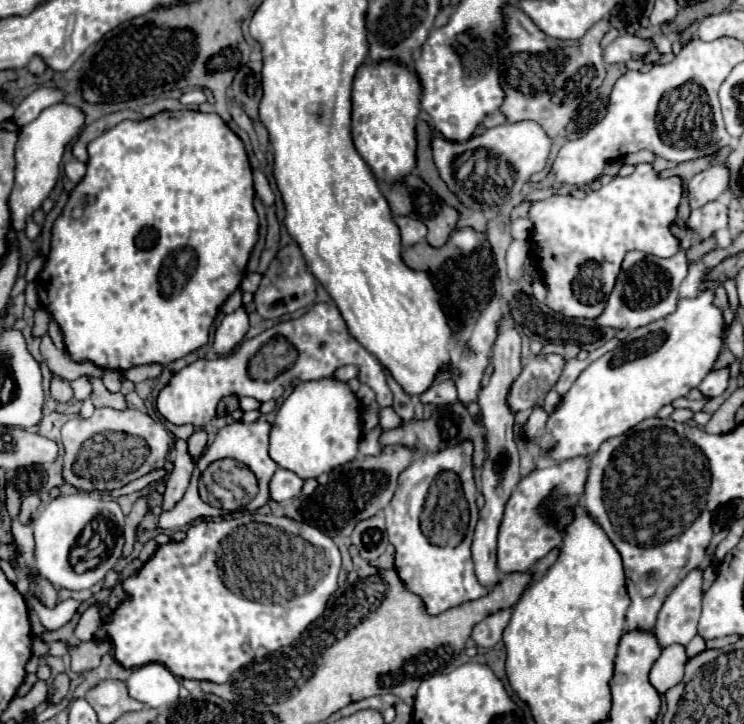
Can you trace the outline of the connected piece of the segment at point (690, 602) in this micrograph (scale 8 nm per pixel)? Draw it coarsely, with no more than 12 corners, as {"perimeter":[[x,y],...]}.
{"perimeter":[[703,570],[663,602],[653,628],[661,648],[697,634]]}

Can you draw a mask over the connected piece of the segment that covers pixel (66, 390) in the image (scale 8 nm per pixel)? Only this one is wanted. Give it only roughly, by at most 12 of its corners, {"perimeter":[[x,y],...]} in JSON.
{"perimeter":[[53,378],[50,397],[66,403],[73,396],[69,382]]}

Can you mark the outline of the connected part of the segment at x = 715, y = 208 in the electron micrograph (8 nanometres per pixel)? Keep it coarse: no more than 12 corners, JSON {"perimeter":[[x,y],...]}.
{"perimeter":[[707,202],[689,216],[697,240],[727,228],[727,206]]}

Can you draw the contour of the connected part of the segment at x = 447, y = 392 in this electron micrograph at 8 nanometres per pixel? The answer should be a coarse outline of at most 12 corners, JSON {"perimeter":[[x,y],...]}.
{"perimeter":[[449,372],[419,396],[423,404],[455,404],[457,388]]}

